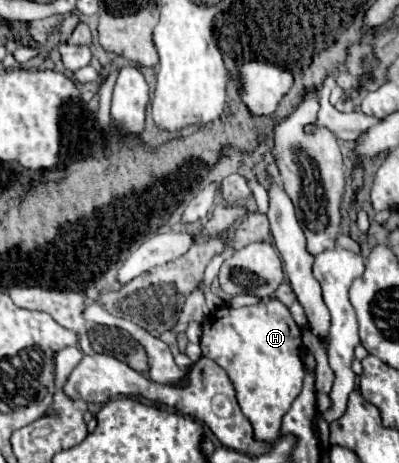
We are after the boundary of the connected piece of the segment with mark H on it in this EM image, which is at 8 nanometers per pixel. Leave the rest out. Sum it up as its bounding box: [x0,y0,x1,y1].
[202,299,304,443]

